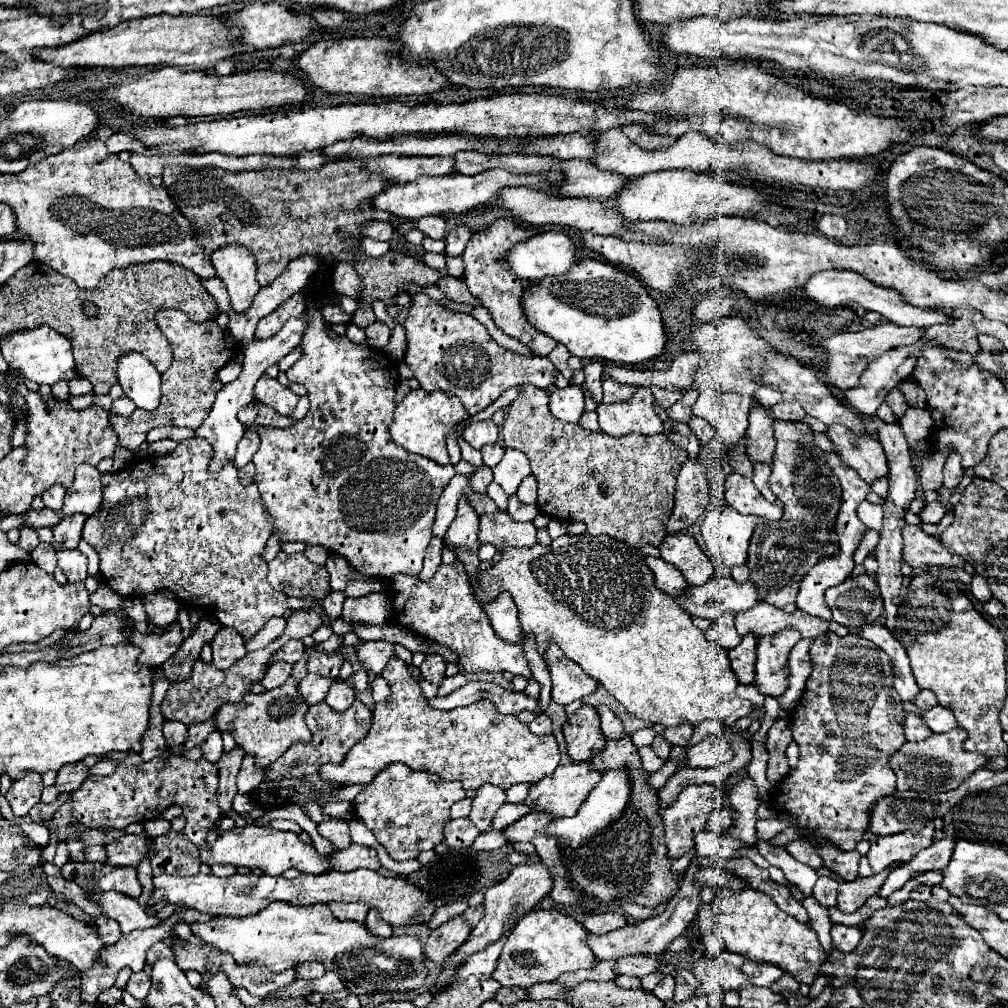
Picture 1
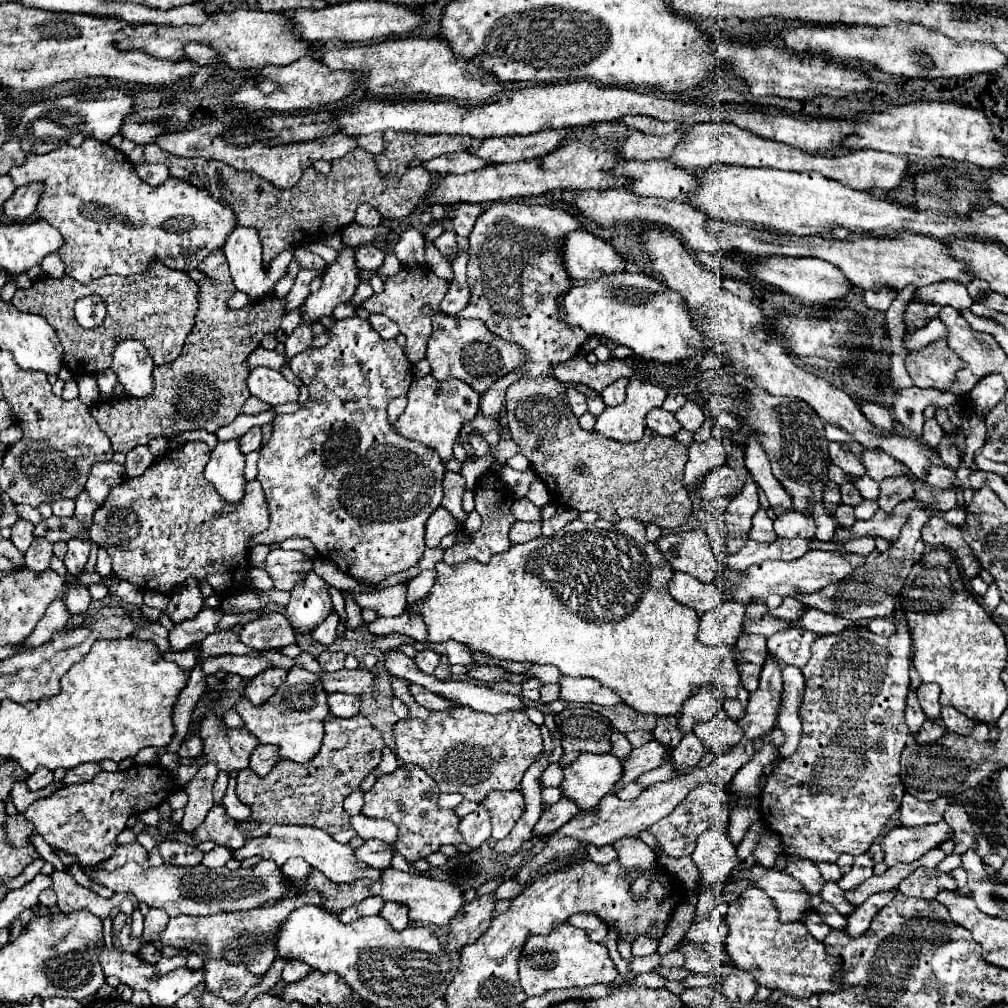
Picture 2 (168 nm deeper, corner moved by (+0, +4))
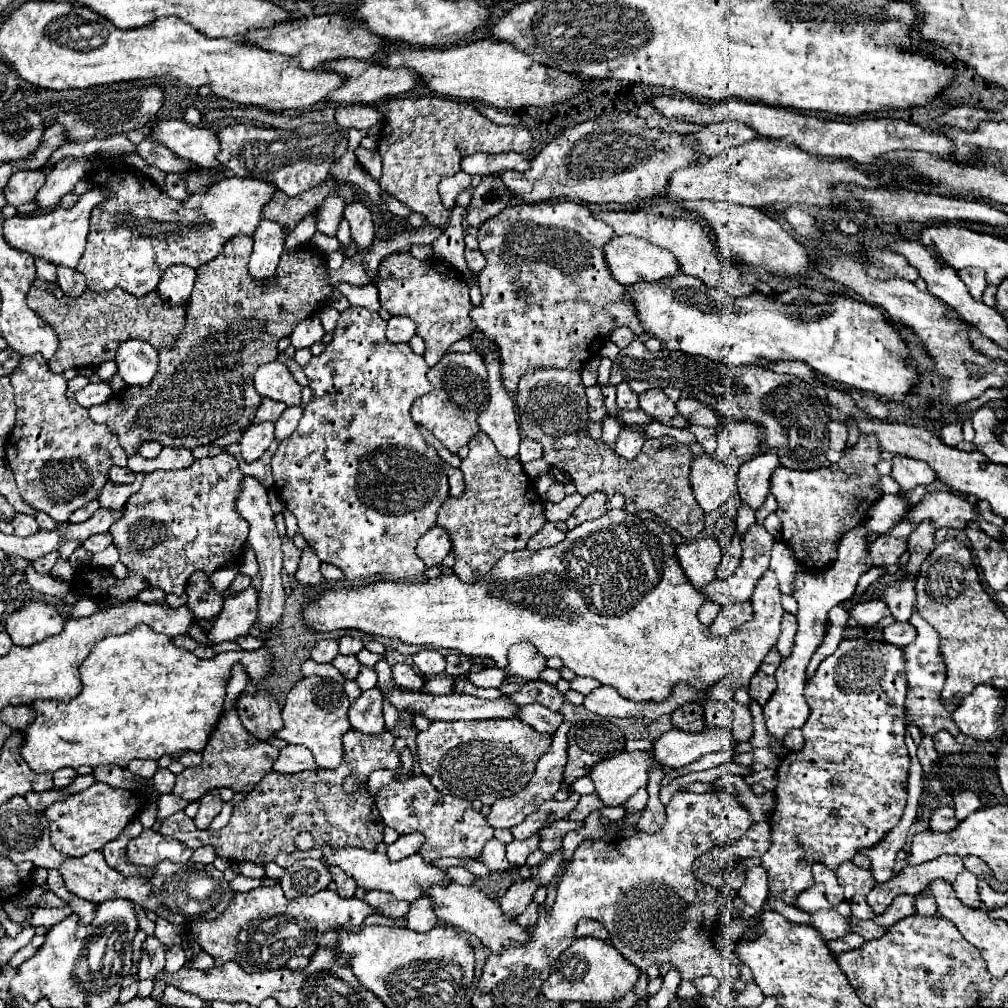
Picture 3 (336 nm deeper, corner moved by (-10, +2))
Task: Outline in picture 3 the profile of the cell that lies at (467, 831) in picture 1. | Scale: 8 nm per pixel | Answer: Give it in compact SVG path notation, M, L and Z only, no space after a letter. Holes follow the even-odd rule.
M562 722L562 726L556 730L556 734L552 736L552 738L554 738L552 746L548 748L548 752L546 752L546 754L538 760L538 764L536 764L532 782L528 782L528 786L526 786L524 790L520 790L520 794L514 794L512 798L498 798L498 800L492 804L492 810L490 810L490 814L486 816L488 826L492 826L494 830L502 830L502 828L514 826L514 824L522 822L524 816L528 816L530 812L534 812L544 800L550 800L550 798L554 796L554 792L560 790L562 772L564 772L564 766L566 766L566 748L568 748L566 734L568 734L568 728L570 728L570 722Z

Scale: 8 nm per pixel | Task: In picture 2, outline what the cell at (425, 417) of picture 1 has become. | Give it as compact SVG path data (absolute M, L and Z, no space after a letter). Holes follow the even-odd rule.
M426 374L424 378L412 382L408 392L408 406L394 428L406 438L418 440L434 448L442 460L452 460L452 446L460 434L462 420L470 420L470 416L478 414L478 404L480 394L474 388L470 388L470 384L466 384L464 380L436 380L432 374Z

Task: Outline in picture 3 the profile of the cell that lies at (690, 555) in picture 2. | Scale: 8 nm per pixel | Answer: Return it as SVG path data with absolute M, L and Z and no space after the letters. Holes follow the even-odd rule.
M712 536L678 544L676 556L684 574L698 590L716 578L718 564L722 562L720 544Z

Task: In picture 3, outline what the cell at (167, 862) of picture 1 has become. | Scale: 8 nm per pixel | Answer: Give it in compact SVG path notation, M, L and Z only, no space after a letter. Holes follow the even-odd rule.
M206 846L206 848L198 848L198 850L194 850L194 854L192 854L192 862L202 862L202 864L210 864L210 862L214 862L214 858L216 858L216 854L214 854L214 850L212 850L212 846Z

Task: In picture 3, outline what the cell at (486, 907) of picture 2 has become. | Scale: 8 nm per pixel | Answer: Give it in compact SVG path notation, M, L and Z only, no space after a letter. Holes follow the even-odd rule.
M532 880L516 882L506 890L506 894L500 898L500 908L504 910L506 918L516 918L526 910L526 906L532 902L532 896L536 892L538 884Z

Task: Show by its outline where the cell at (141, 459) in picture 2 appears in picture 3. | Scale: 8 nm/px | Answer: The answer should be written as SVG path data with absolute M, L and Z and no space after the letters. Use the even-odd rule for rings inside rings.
M138 472L138 474L136 474L136 480L134 480L132 484L128 484L128 486L114 486L112 482L106 482L104 488L102 488L102 492L100 492L100 496L98 496L100 508L120 510L120 508L126 504L128 496L140 490L144 478L146 478L146 474L144 474L144 472Z

